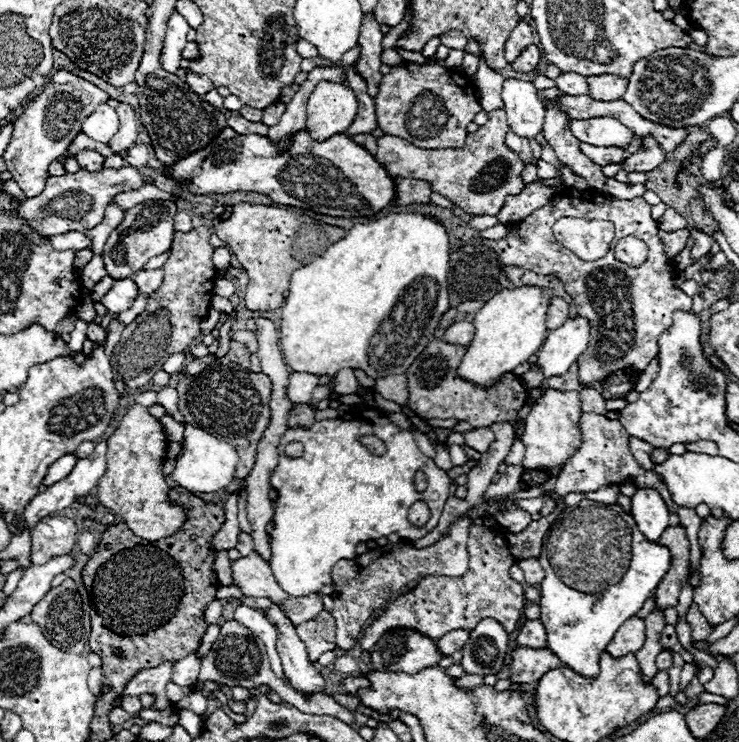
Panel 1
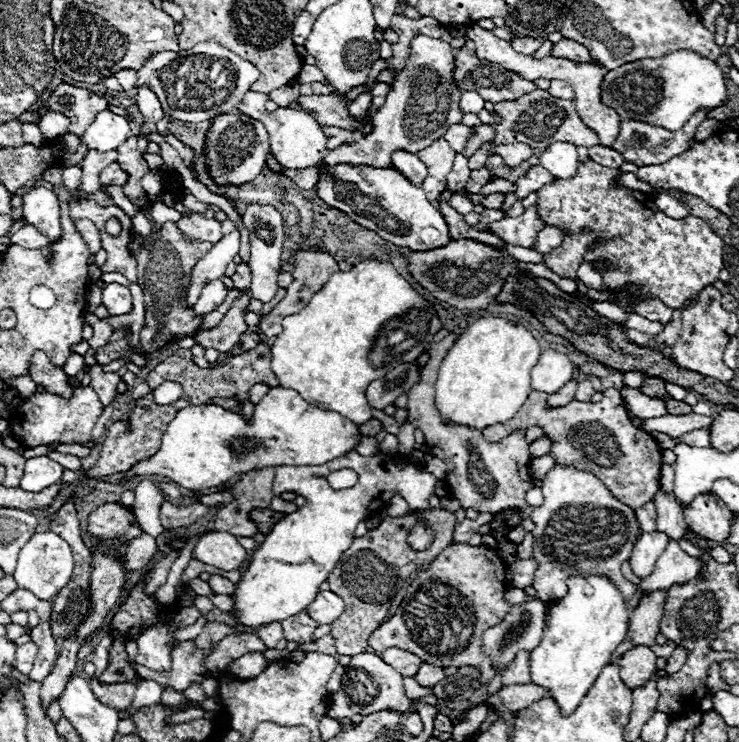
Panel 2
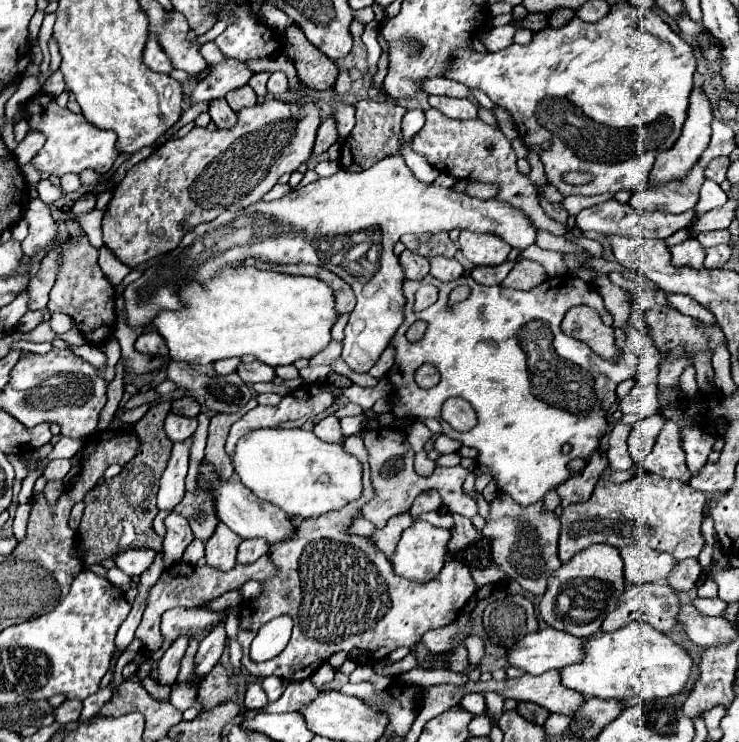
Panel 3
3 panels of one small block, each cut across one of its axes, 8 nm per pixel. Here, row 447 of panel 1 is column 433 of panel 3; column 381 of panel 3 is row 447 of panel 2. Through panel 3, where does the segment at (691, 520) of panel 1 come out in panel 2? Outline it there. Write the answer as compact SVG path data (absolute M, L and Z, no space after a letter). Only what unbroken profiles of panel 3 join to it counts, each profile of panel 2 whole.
M618 388L604 390L604 398L600 402L572 400L562 408L550 408L546 404L546 398L546 394L532 390L518 414L504 424L484 428L484 438L490 442L498 442L516 430L540 426L544 434L552 440L550 456L556 464L570 464L574 468L582 468L584 472L594 474L614 492L620 502L632 508L642 508L656 496L662 468L660 446L650 434L642 432L642 428L632 424L632 420L628 418L626 402Z

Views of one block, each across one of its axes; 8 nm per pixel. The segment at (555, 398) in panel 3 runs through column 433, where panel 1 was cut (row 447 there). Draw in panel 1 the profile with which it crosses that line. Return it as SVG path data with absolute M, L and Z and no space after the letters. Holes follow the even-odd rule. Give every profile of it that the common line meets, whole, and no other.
M358 410L352 414L352 420L336 418L336 420L322 420L316 422L310 430L294 428L286 430L278 444L278 464L274 472L270 474L270 486L276 488L276 510L274 510L274 530L270 532L270 548L272 548L272 572L278 584L290 594L290 596L308 596L314 592L320 592L326 584L332 584L332 566L342 558L354 558L354 548L358 542L378 540L380 536L388 536L392 532L398 532L404 540L420 540L430 532L430 528L438 526L438 520L442 516L442 506L446 502L450 478L444 470L440 470L432 458L424 456L410 432L404 432L396 428L384 414L374 410ZM362 434L374 434L382 438L388 446L388 452L384 456L372 456L356 438ZM294 438L302 438L304 444L304 456L302 458L288 458L284 454L284 446L292 442ZM422 470L426 474L426 490L418 492L414 486L414 474ZM424 500L432 516L424 528L416 528L408 522L408 508L416 502Z

